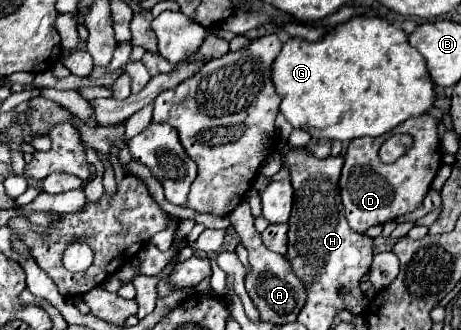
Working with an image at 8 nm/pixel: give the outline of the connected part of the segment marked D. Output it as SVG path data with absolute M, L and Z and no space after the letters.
M430 114L410 118L404 122L404 134L414 136L414 144L394 164L382 164L378 158L380 146L392 136L390 132L376 140L360 138L348 144L340 176L340 196L346 208L346 220L352 230L366 232L376 224L392 222L406 212L416 210L430 190L430 184L442 164L442 148L436 134L436 120Z

